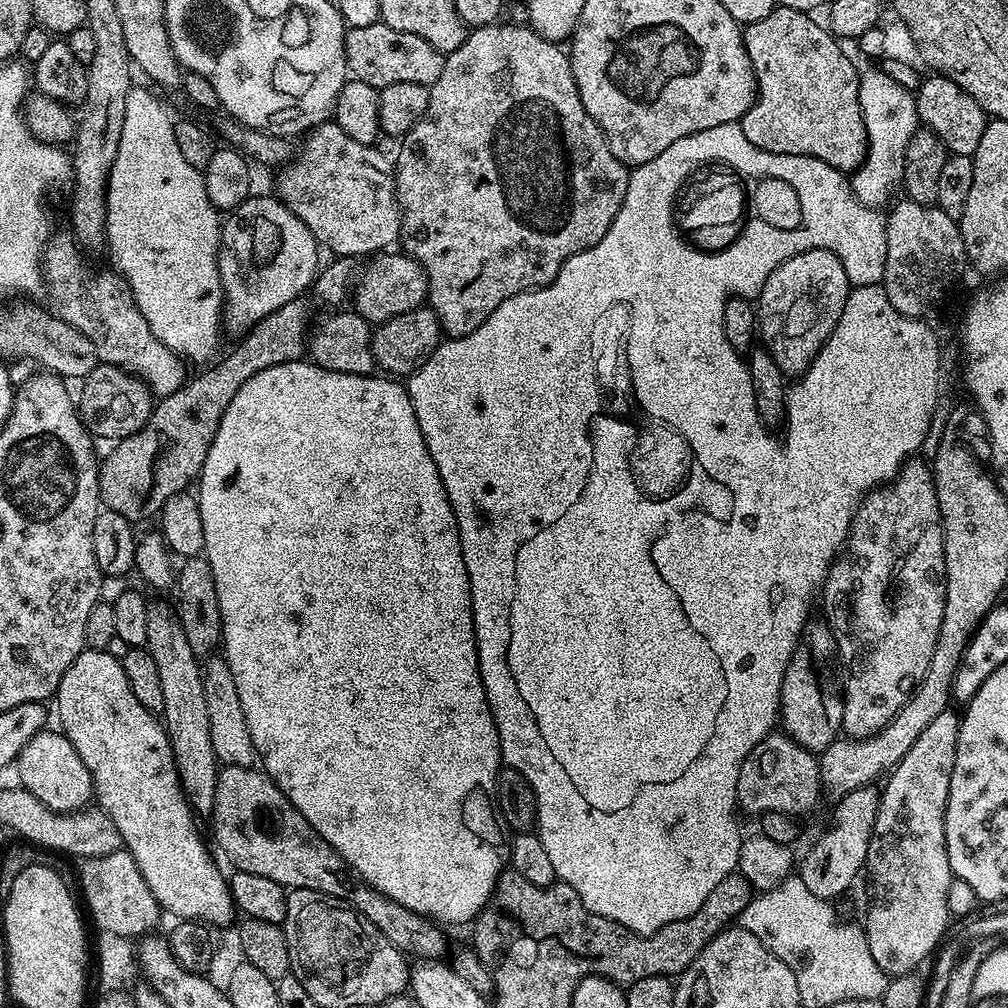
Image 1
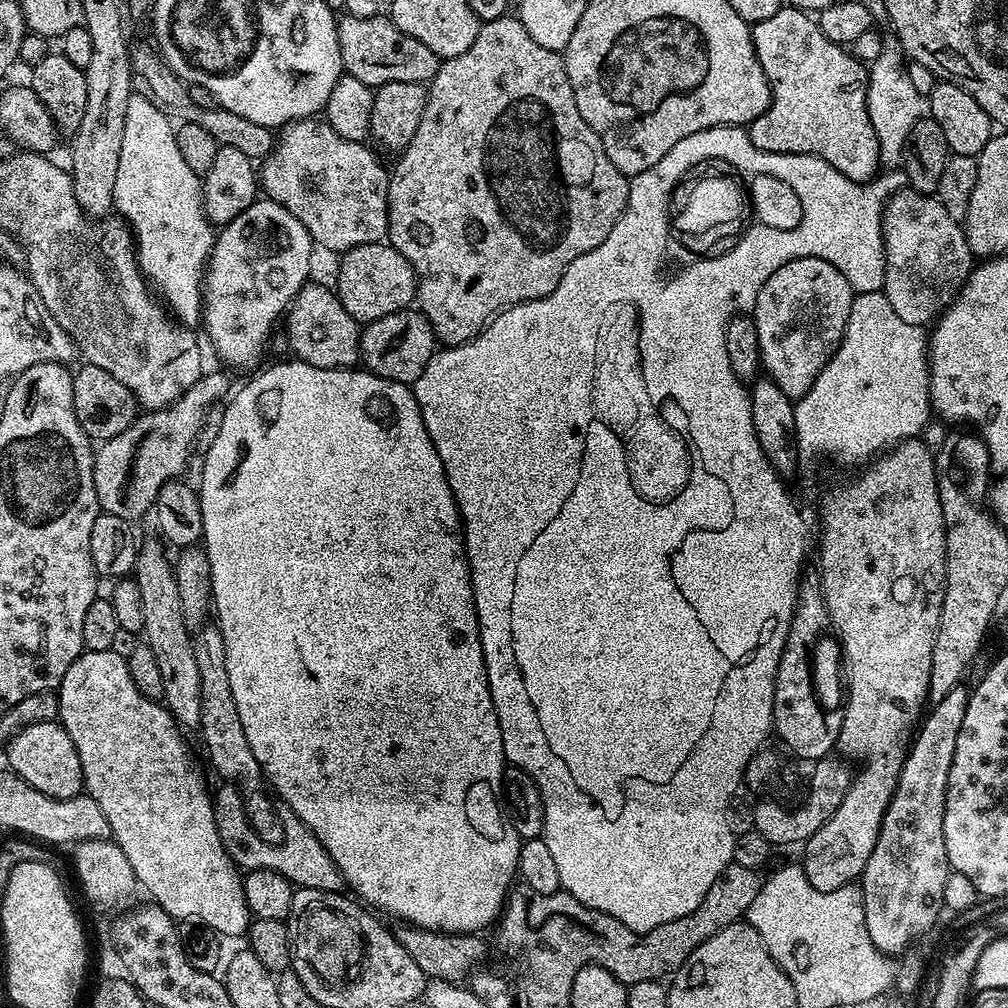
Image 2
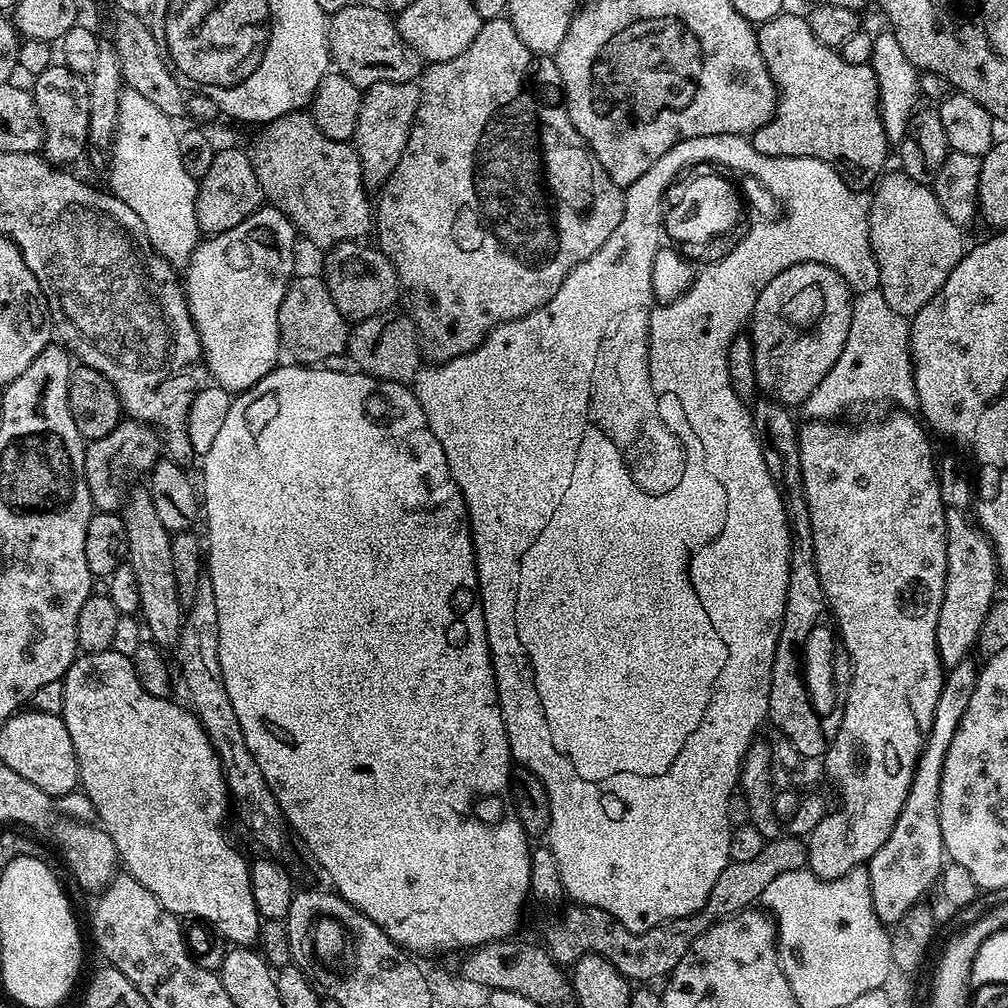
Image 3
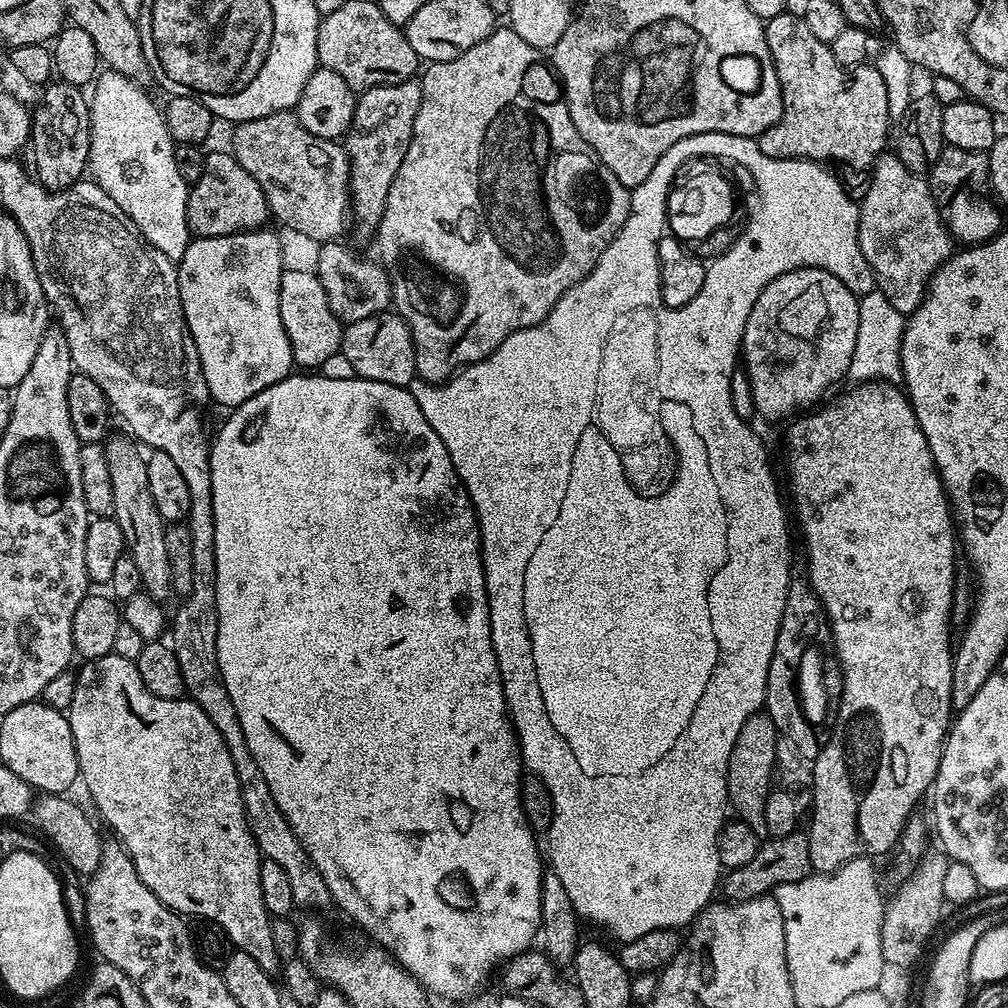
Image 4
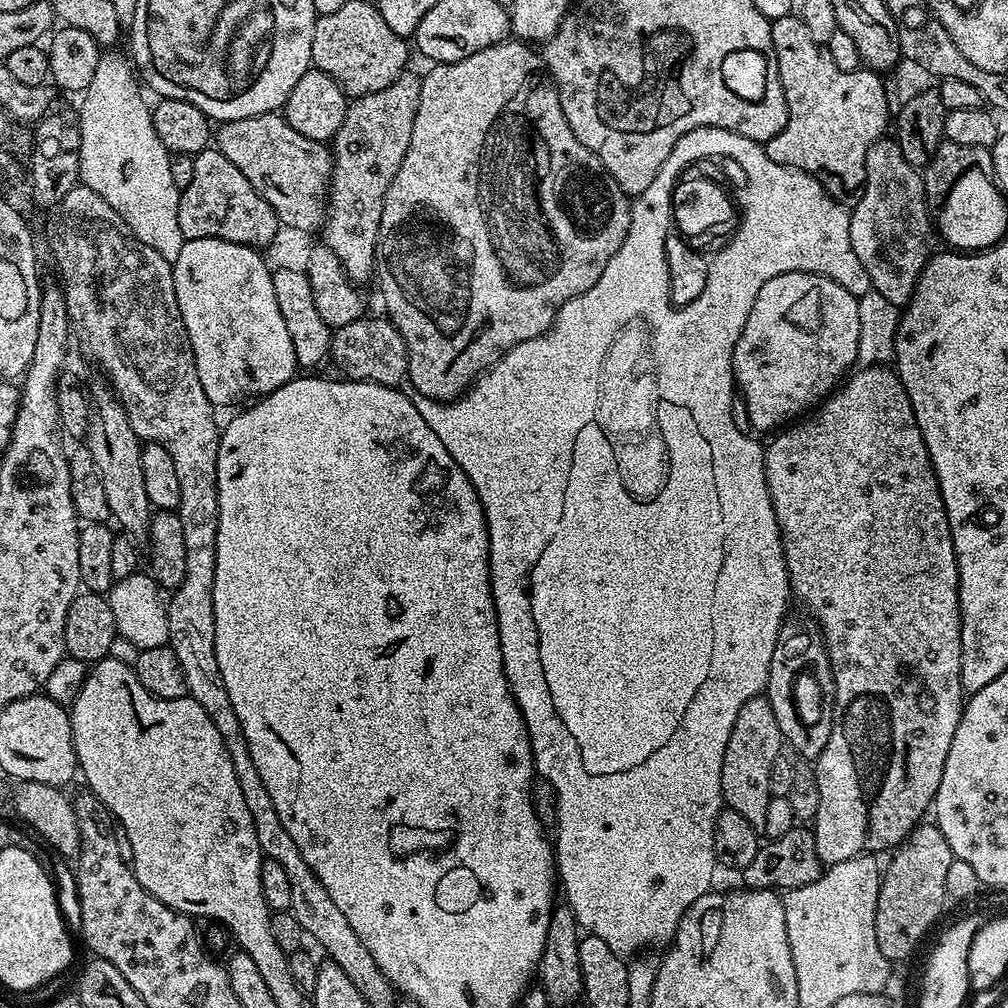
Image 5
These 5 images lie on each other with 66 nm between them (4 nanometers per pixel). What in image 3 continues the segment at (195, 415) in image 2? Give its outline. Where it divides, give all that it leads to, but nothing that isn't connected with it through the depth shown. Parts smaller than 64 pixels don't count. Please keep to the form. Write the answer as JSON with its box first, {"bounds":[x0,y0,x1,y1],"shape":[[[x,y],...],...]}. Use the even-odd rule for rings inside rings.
{"bounds":[84,419,162,513],"shape":[[[121,419],[120,425],[106,438],[87,441],[84,449],[84,465],[86,466],[86,486],[90,486],[92,507],[96,512],[119,513],[126,499],[124,476],[120,471],[124,468],[123,448],[133,448],[136,451],[136,468],[143,474],[151,473],[152,467],[162,456],[162,440],[151,427],[138,420]]]}

